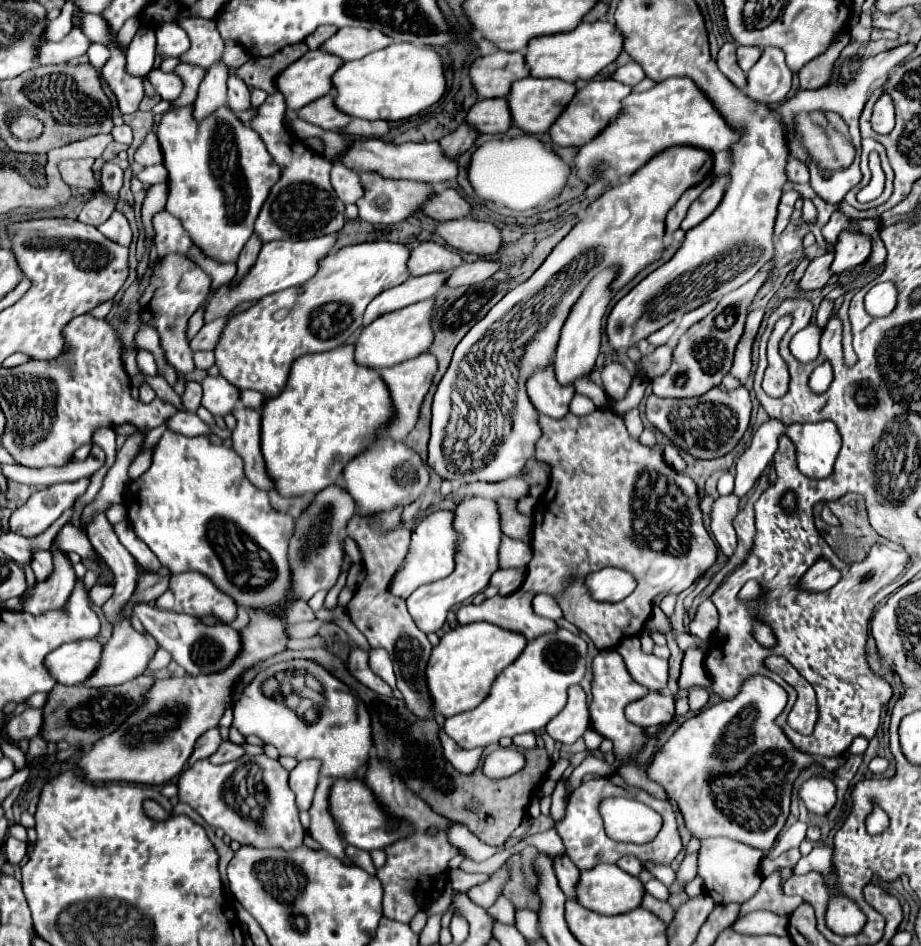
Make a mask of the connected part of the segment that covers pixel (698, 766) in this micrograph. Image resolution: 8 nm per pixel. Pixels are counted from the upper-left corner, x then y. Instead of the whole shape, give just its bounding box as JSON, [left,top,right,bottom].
[647,679,847,851]

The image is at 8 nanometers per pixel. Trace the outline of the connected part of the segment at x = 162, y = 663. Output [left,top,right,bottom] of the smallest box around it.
[149,649,171,671]

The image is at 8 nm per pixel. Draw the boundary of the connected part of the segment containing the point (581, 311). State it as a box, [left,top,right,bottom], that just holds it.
[555,267,615,385]

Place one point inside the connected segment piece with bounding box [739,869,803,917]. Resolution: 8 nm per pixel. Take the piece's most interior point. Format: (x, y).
(769, 897)

